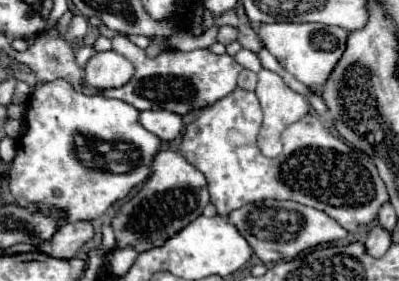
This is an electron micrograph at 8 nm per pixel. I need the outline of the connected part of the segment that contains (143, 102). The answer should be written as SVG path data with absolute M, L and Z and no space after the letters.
M114 36L112 50L126 56L134 64L136 72L122 88L102 90L102 94L106 98L124 100L138 110L170 110L184 116L188 112L208 108L236 88L236 78L242 72L242 66L230 54L212 54L204 48L192 52L164 50L156 58L148 58L142 48L134 46L124 36Z

